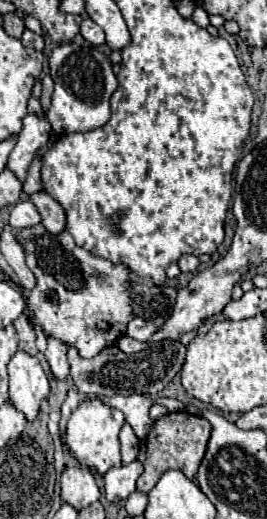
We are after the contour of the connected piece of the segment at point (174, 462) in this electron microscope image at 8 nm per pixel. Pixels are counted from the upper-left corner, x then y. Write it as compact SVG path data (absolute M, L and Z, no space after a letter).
M172 412L172 414L158 418L152 424L150 434L146 438L148 440L146 442L146 462L144 462L144 472L136 482L136 490L148 494L156 486L158 478L162 478L162 474L172 468L182 470L190 480L194 480L198 466L204 458L208 440L210 440L210 430L212 430L212 426L210 426L210 422L206 422L206 418L194 416L188 412Z

